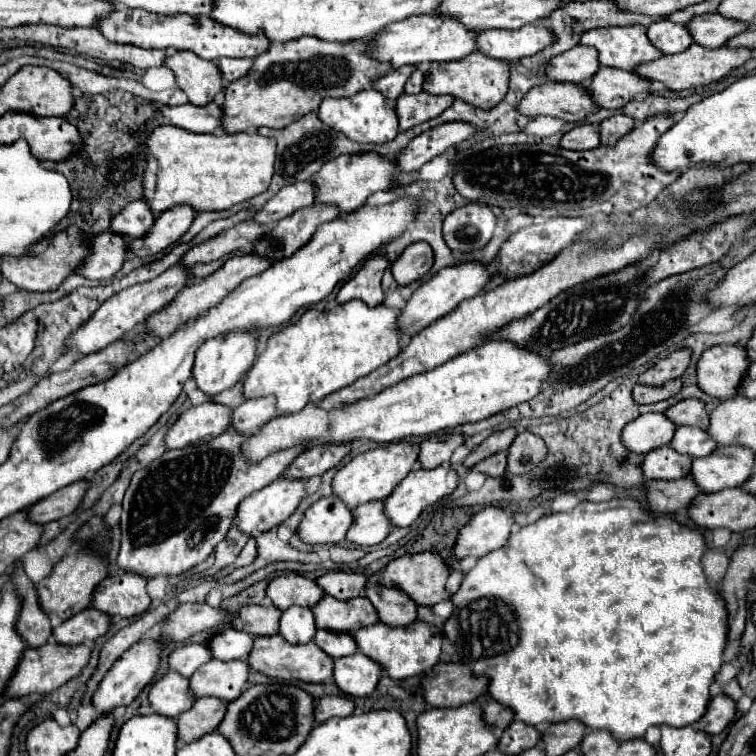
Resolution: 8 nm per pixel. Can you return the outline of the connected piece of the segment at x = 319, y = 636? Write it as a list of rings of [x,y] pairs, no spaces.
[[[317,631],[313,643],[323,649],[329,657],[339,659],[353,655],[357,651],[357,645],[353,641],[353,635],[349,633],[329,633],[329,631]]]

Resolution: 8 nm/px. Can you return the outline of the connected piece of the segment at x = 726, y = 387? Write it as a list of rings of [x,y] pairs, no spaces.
[[[715,345],[697,363],[697,385],[711,397],[727,399],[737,393],[747,367],[749,361],[745,361],[743,347]]]

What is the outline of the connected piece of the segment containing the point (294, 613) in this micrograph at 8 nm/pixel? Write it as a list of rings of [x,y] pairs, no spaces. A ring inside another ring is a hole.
[[[289,607],[283,611],[279,619],[279,635],[285,637],[287,643],[299,645],[309,643],[313,639],[313,633],[317,631],[313,611],[305,607]]]

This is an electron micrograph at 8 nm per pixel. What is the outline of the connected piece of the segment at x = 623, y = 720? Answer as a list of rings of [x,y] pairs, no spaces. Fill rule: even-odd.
[[[611,499],[605,503],[579,503],[569,513],[551,513],[539,521],[525,525],[511,533],[507,543],[481,557],[477,565],[465,573],[459,591],[451,597],[455,611],[443,625],[443,635],[455,645],[457,657],[469,665],[475,675],[485,675],[489,679],[489,695],[515,711],[515,717],[527,725],[537,727],[539,723],[557,723],[579,719],[589,729],[605,729],[617,741],[631,741],[645,735],[651,725],[671,725],[687,727],[699,721],[709,703],[709,685],[721,667],[721,655],[727,641],[727,611],[723,599],[713,593],[707,585],[701,557],[705,553],[703,535],[697,529],[689,529],[673,521],[671,517],[653,515],[641,509],[633,499]],[[555,691],[559,699],[553,701]]]

